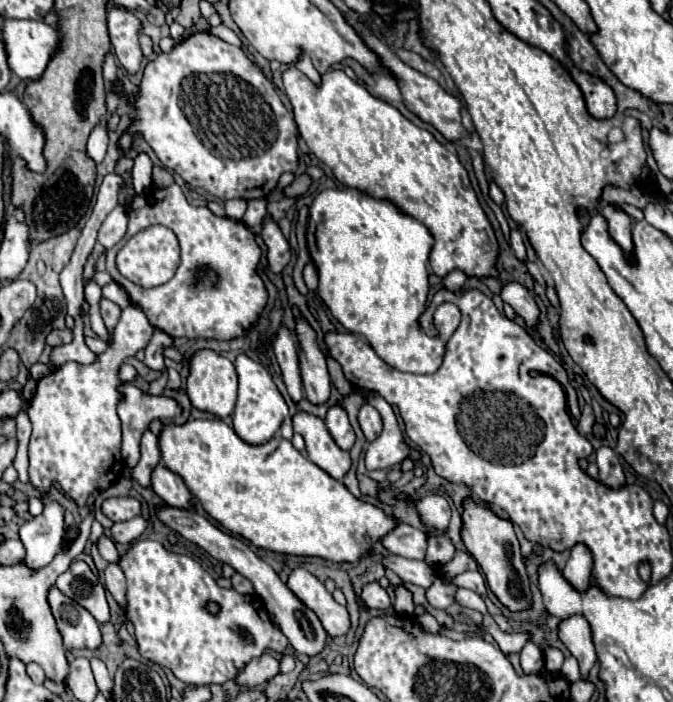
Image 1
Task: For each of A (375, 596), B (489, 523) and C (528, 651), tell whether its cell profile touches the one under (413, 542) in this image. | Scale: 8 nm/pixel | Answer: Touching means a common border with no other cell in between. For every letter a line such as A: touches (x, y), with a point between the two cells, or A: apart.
A: apart
B: apart
C: apart

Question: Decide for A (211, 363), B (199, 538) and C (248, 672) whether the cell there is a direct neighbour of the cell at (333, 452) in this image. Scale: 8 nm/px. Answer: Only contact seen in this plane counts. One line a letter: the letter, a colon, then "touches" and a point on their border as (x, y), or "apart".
A: apart
B: apart
C: apart

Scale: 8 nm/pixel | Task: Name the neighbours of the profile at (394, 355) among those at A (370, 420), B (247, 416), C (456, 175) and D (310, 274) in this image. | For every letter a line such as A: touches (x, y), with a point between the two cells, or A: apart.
A: apart
B: apart
C: touches (404, 213)
D: touches (317, 275)

